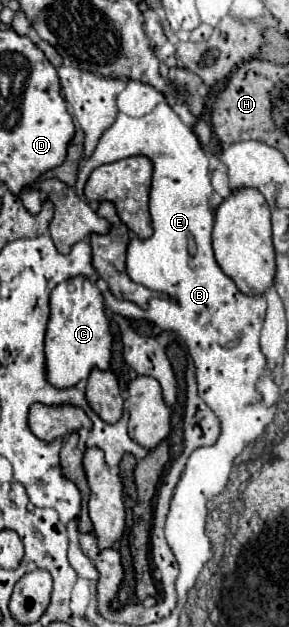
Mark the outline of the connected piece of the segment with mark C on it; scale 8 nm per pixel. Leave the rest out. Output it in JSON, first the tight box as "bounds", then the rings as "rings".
{"bounds":[45,277,111,387],"rings":[[[73,277],[57,285],[51,293],[51,319],[45,337],[47,377],[51,385],[73,387],[89,377],[93,367],[109,369],[111,331],[105,315],[105,301],[97,285],[85,277]]]}

